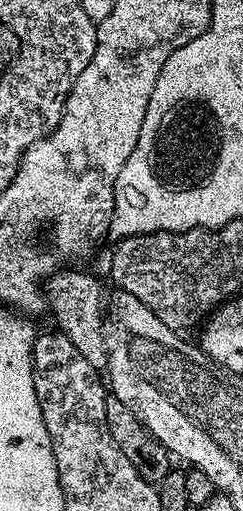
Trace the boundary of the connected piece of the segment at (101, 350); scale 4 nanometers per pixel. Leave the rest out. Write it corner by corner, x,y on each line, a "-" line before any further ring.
63,268
57,274
51,274
44,286
44,294
48,299
48,310
54,313
57,329
76,349
100,372
107,369
106,332
104,329
104,298
102,302
102,286
90,274
81,274
78,268

